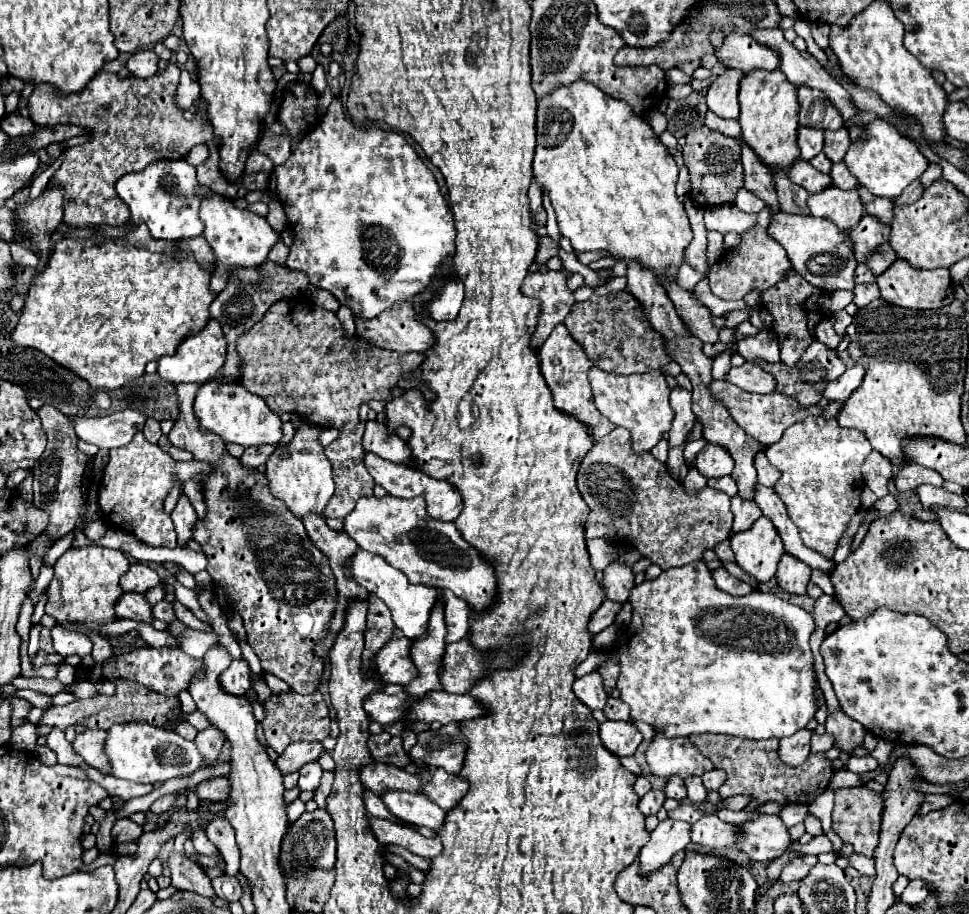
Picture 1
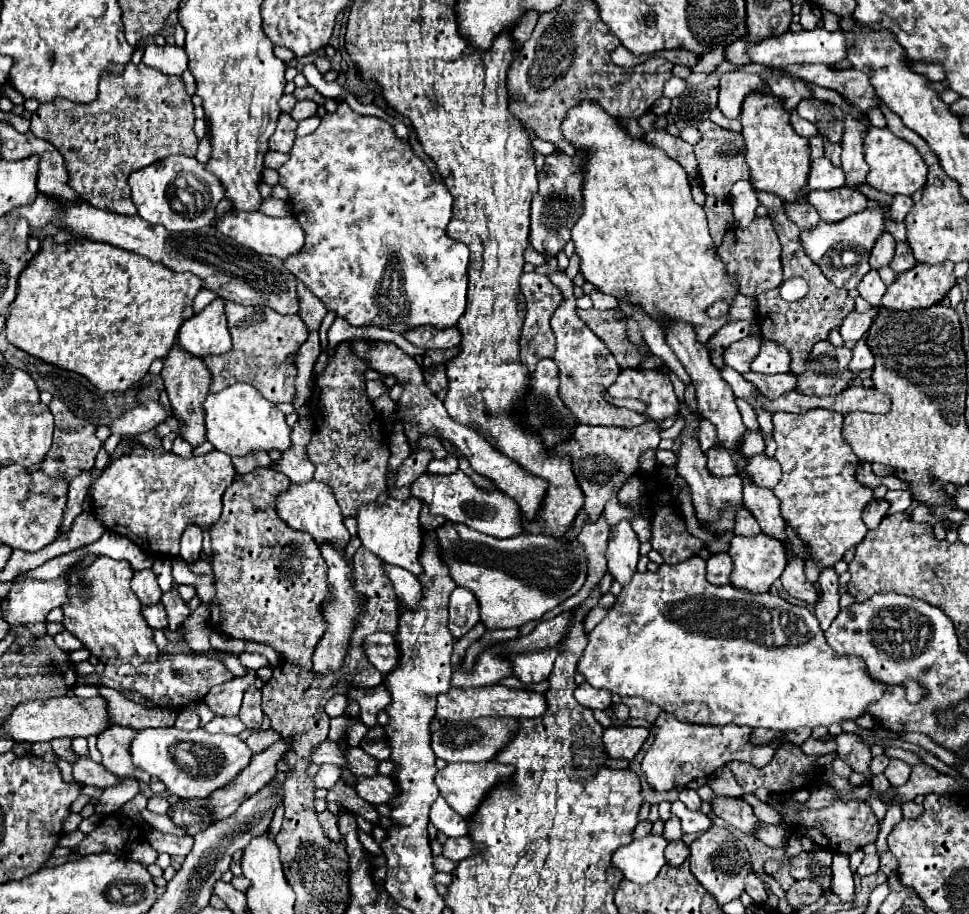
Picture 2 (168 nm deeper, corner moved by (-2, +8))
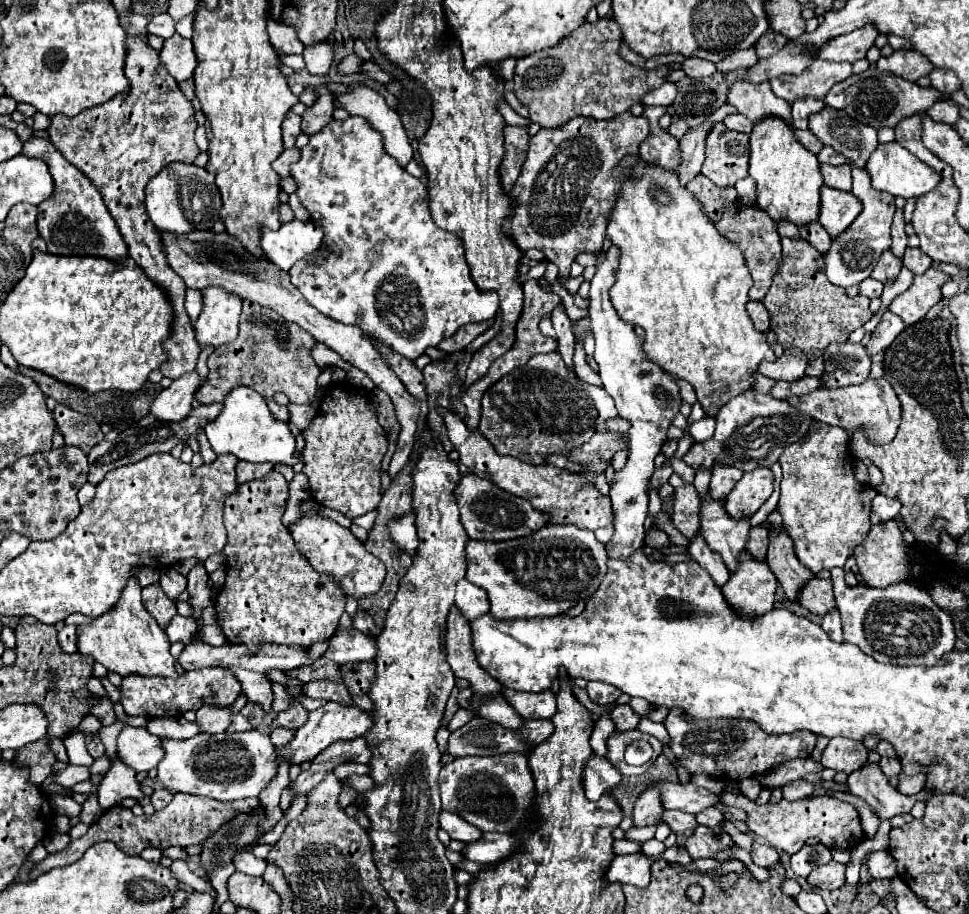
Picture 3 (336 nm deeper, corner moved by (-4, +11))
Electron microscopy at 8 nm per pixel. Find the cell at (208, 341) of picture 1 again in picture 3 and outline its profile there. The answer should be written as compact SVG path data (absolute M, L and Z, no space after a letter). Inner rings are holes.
M207 287L203 293L203 311L193 323L197 343L201 347L219 347L235 341L241 313L241 299L217 287Z

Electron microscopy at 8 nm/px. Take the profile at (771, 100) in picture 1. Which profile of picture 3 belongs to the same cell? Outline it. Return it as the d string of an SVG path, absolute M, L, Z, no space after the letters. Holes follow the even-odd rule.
M763 117L753 125L749 135L749 175L757 183L757 205L775 221L791 221L795 225L817 221L819 189L823 177L817 157L797 139L793 127L781 117Z

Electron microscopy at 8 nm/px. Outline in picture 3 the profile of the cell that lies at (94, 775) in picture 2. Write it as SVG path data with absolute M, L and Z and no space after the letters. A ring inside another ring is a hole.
M67 765L63 771L57 773L55 781L59 785L65 785L65 787L73 787L75 783L79 781L87 781L91 777L91 771L87 767L75 767L75 765Z

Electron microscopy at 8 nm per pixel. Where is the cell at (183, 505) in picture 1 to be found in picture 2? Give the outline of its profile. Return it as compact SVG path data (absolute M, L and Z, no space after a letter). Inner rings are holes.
M187 528L185 536L181 536L181 558L187 564L193 564L201 558L201 542L203 542L203 534L199 528Z

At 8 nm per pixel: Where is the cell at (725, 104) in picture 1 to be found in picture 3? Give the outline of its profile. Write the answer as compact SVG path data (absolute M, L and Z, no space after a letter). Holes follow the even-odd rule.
M741 77L729 85L727 91L727 103L733 105L741 115L751 119L753 123L767 117L777 115L791 121L791 105L771 91L769 83L763 81L759 85L751 85L751 81L743 81Z

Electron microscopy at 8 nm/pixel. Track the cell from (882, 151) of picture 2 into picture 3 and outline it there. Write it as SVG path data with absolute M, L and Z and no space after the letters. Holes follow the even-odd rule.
M897 141L879 143L875 153L871 153L871 157L867 161L867 171L871 175L871 183L875 189L887 191L887 193L891 193L895 197L903 197L903 199L919 197L919 195L931 191L941 181L941 175L935 169L931 169L923 161L919 161L915 155L911 155L907 149L903 149Z

